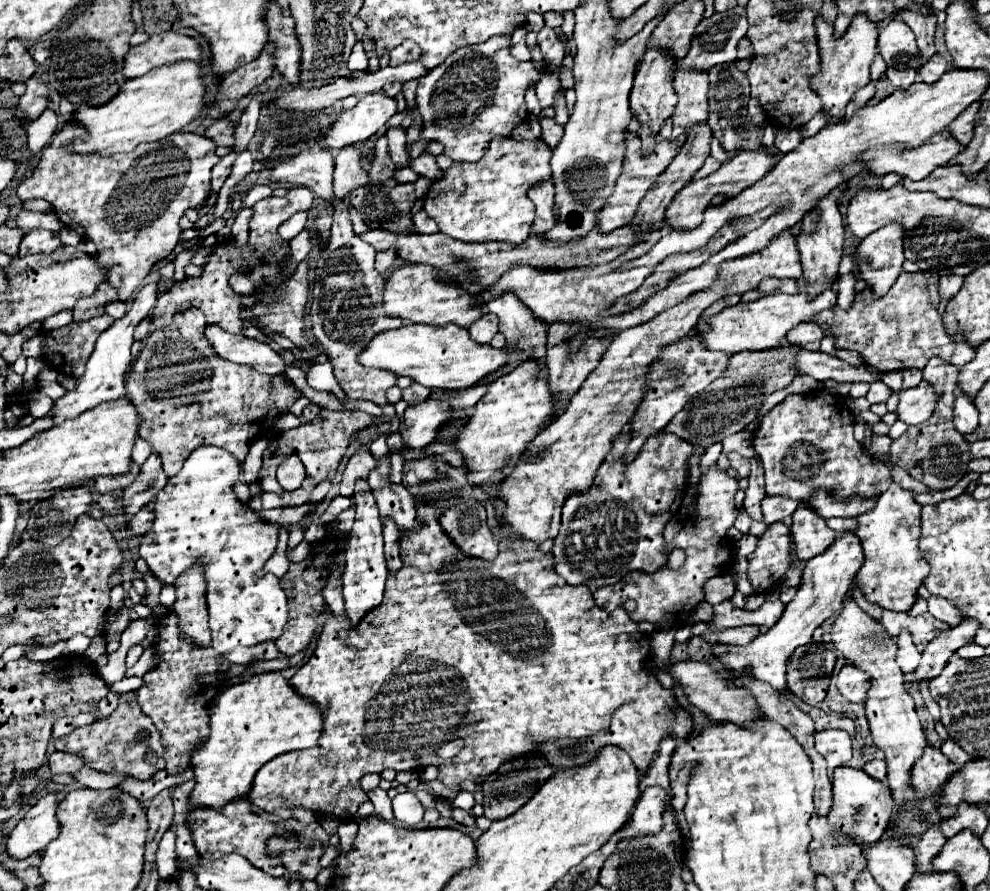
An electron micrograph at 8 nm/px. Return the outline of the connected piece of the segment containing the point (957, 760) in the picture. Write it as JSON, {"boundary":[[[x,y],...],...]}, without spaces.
{"boundary":[[[947,740],[947,742],[943,742],[941,744],[941,752],[953,762],[953,764],[957,764],[957,766],[963,766],[967,760],[971,760],[973,756],[971,754],[967,754],[967,752],[963,752],[953,740]]]}

